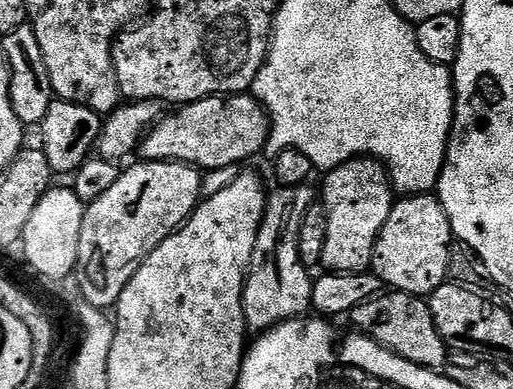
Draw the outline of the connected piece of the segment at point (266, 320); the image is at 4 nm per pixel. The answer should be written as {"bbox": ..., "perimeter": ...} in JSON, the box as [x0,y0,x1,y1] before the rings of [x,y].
{"bbox":[241,184,315,333],"perimeter":[[[300,184],[294,188],[278,187],[277,192],[268,193],[263,222],[255,238],[255,254],[249,263],[249,275],[245,278],[245,293],[241,295],[245,327],[250,333],[268,332],[277,324],[304,317],[312,309],[314,277],[299,258],[299,230],[303,226],[303,218],[307,218],[307,210],[315,202],[315,192],[311,189],[309,184]]]}

